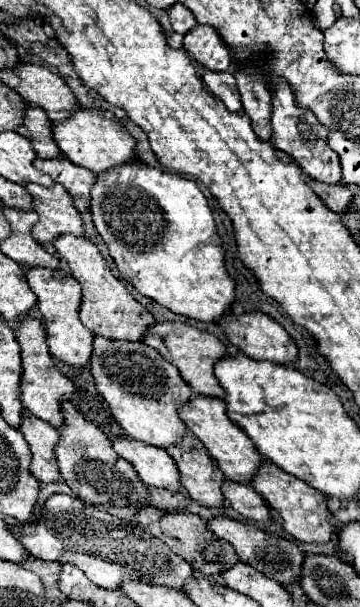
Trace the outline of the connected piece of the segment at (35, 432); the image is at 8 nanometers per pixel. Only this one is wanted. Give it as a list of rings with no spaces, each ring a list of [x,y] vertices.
[[[23,409],[23,423],[21,423],[21,433],[25,435],[25,441],[29,443],[29,449],[31,449],[31,475],[37,479],[37,481],[59,481],[61,475],[59,475],[59,469],[57,469],[57,459],[55,459],[55,453],[53,453],[53,447],[59,439],[59,431],[37,419],[35,415],[31,415],[27,409]]]

